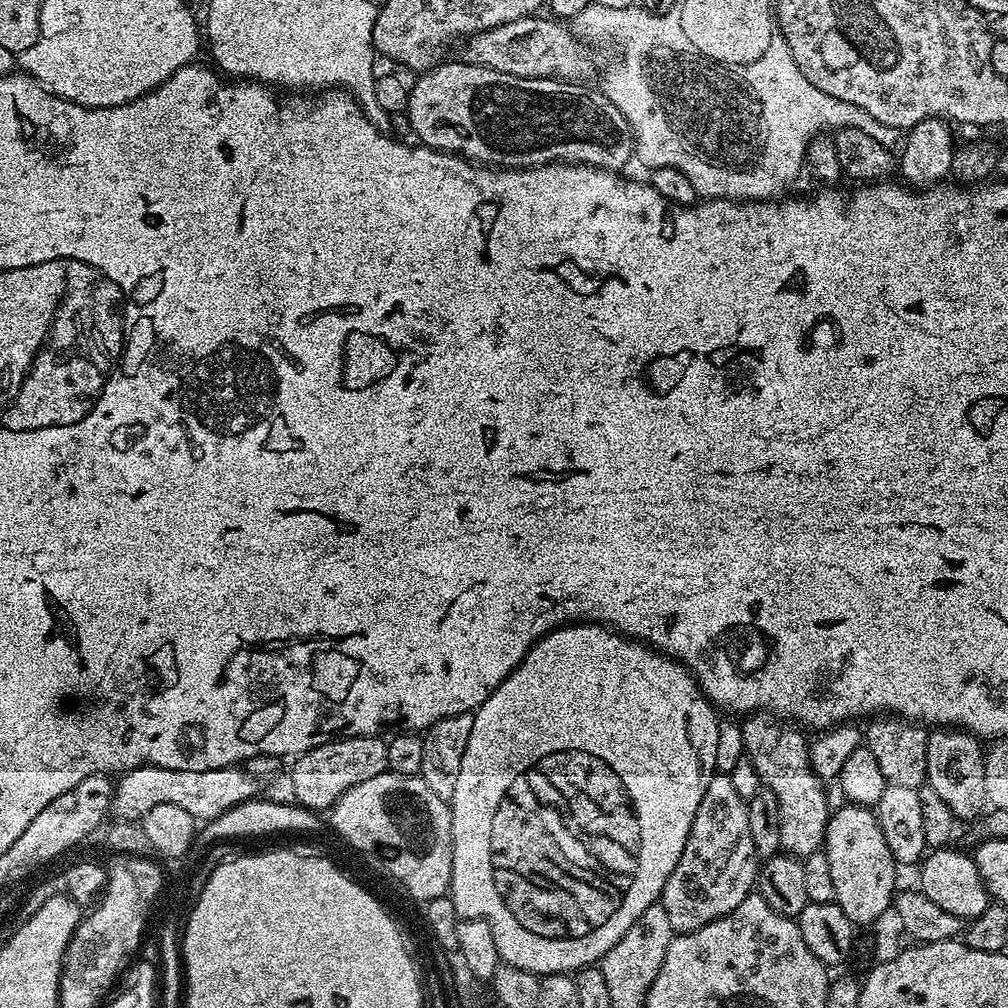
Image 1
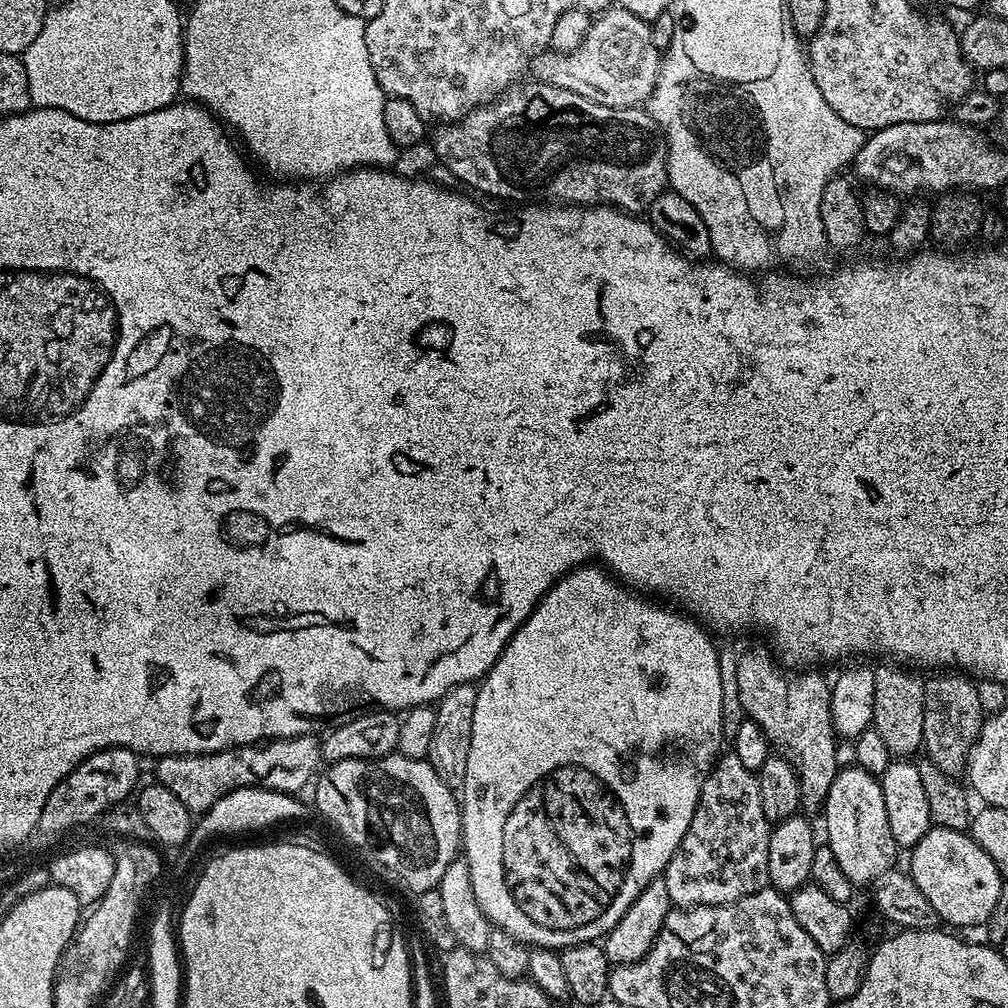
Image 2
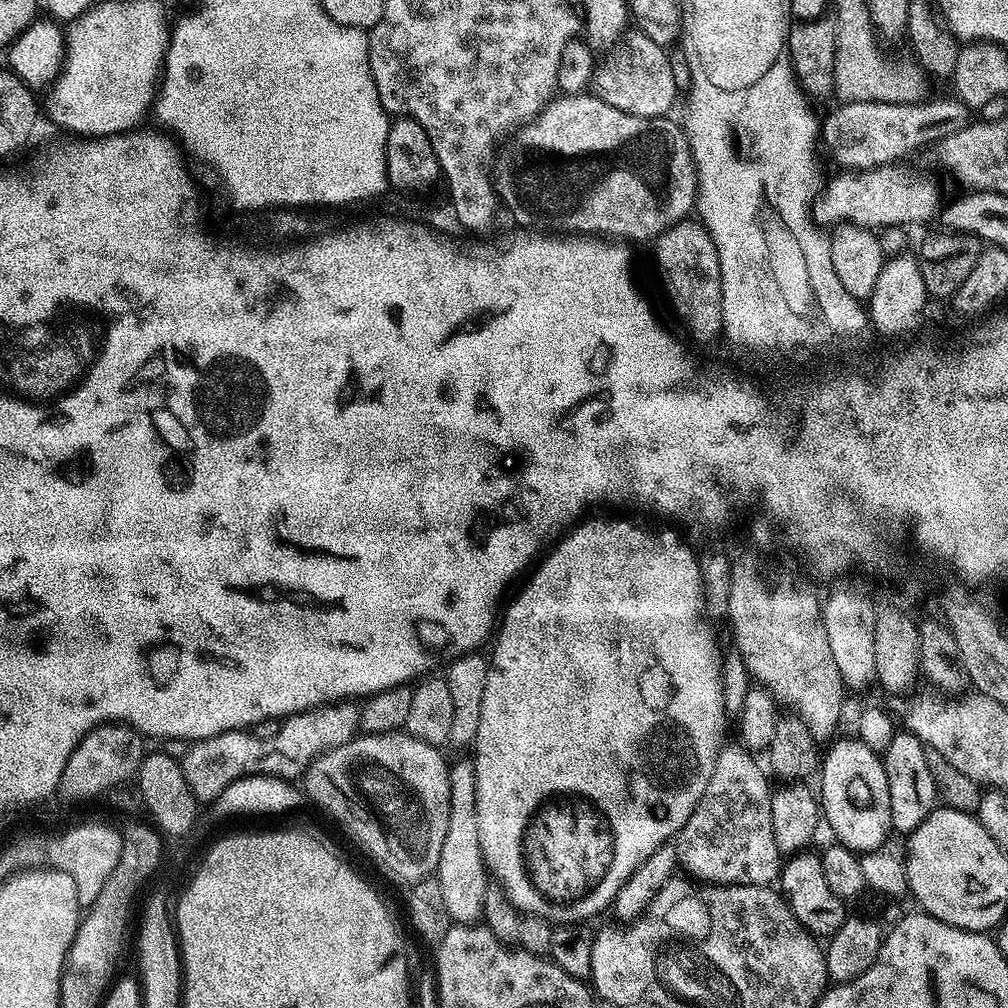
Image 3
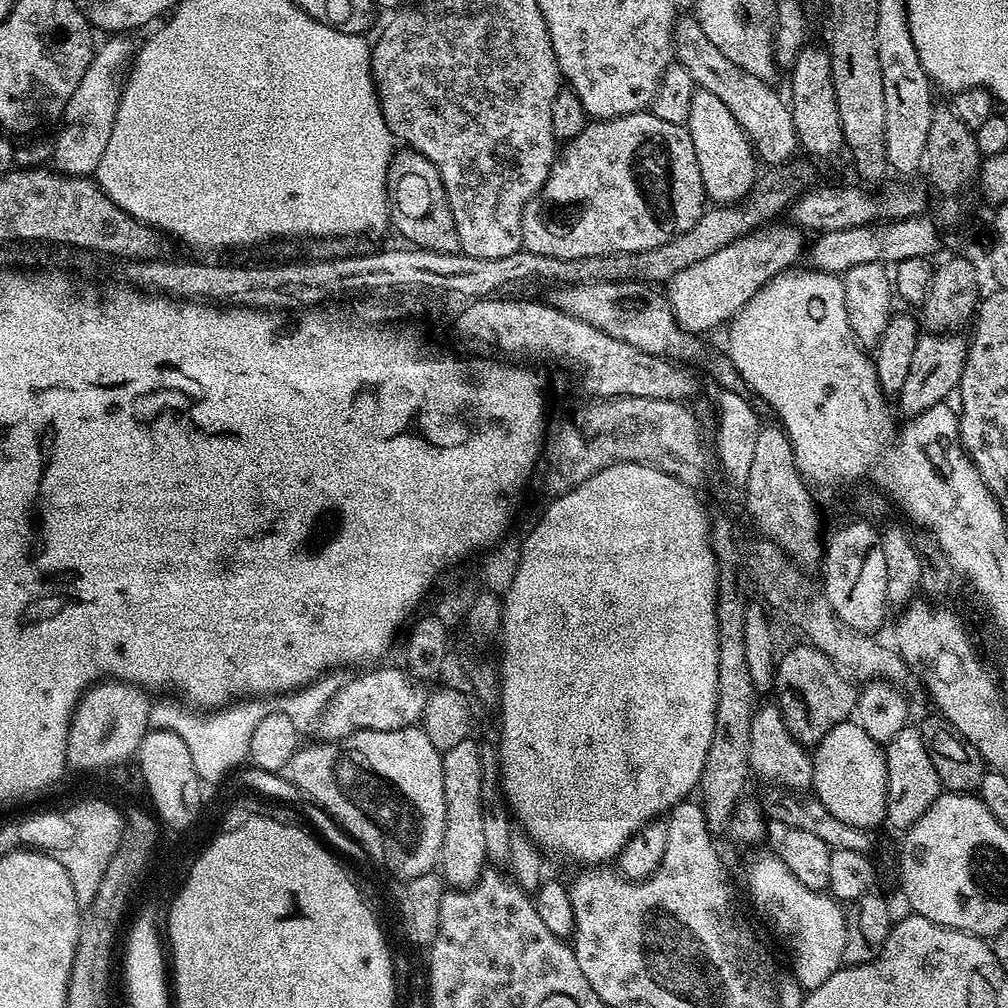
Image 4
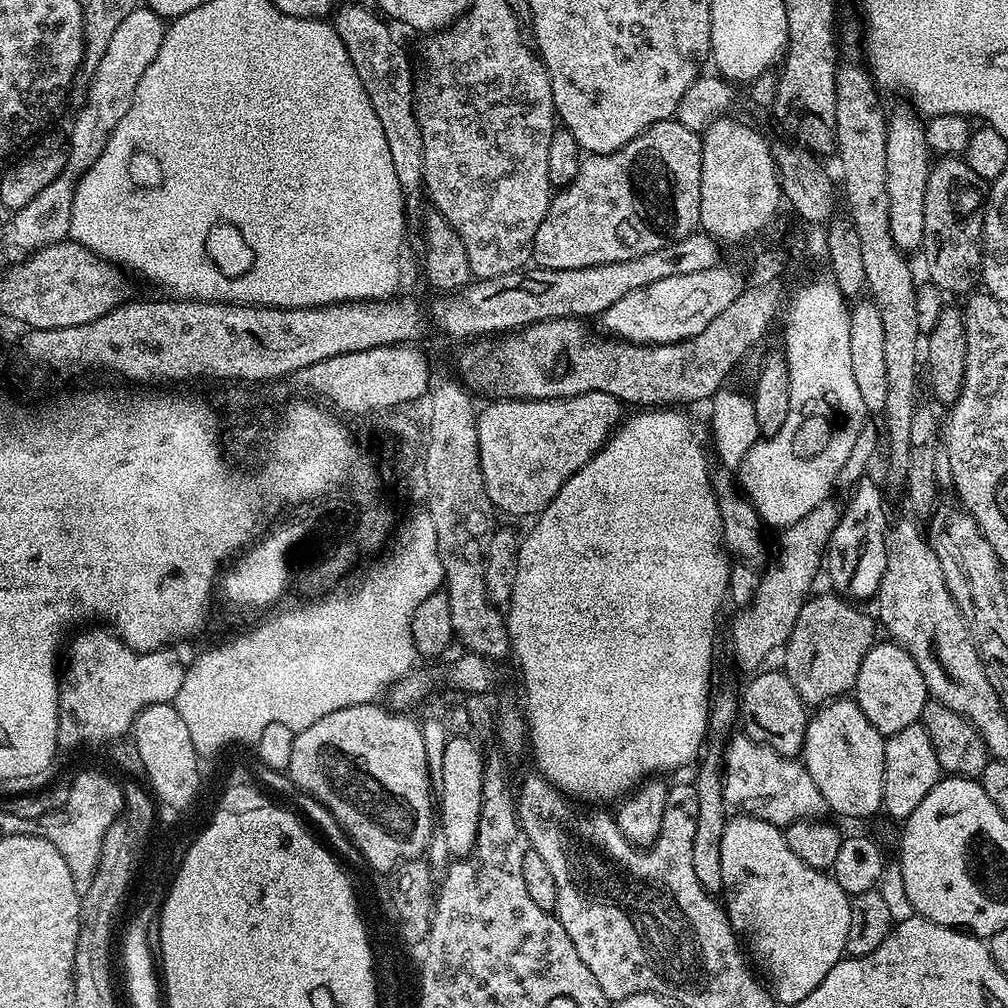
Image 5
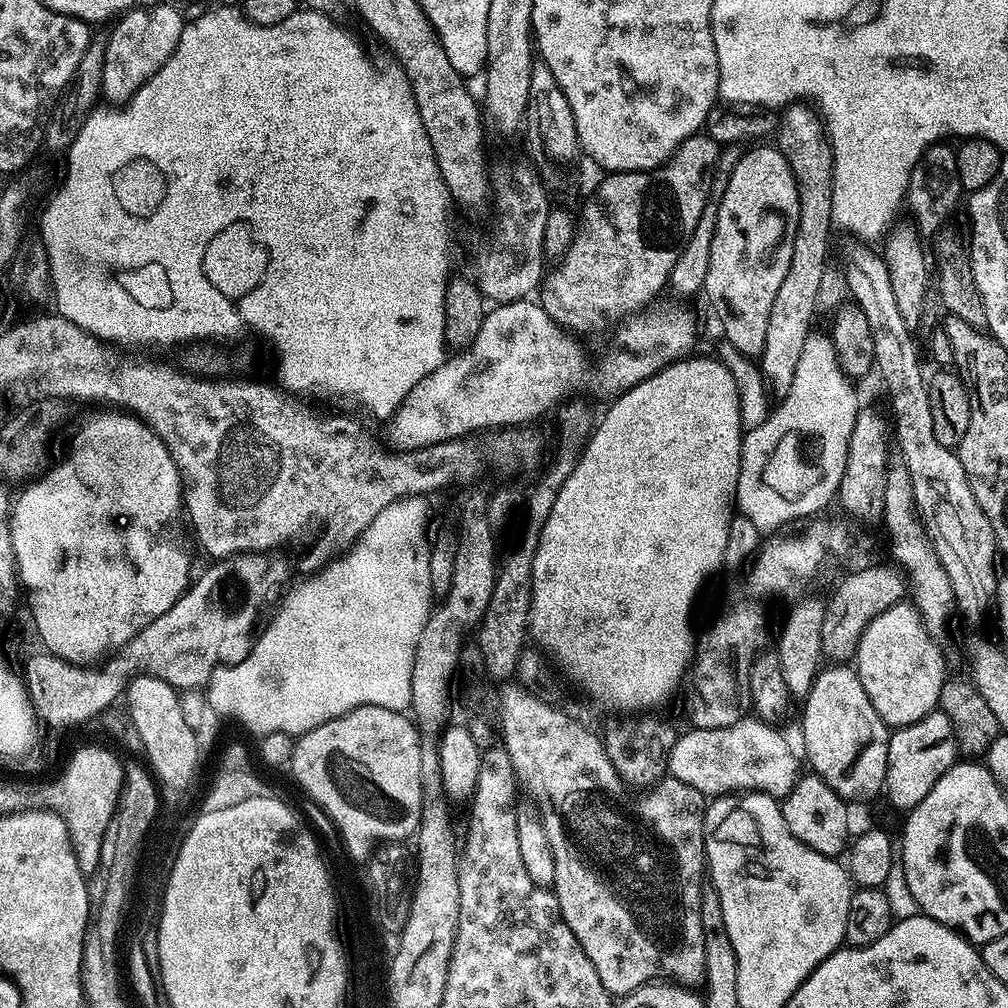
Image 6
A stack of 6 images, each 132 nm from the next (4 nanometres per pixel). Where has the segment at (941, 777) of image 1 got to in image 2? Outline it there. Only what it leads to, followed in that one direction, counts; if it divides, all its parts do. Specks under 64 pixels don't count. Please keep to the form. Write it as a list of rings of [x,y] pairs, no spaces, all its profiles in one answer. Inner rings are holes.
[[[944,670],[925,679],[925,717],[922,723],[923,751],[938,770],[956,778],[968,767],[968,755],[978,738],[986,719],[986,711],[980,705],[980,692],[971,684],[963,671]],[[968,680],[969,681],[968,681]],[[928,751],[928,752],[926,752]],[[960,772],[960,773],[959,773]]]

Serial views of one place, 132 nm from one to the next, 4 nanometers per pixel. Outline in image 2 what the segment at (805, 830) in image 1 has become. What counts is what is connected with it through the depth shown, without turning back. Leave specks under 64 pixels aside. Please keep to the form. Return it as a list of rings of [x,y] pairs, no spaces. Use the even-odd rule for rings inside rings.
[[[767,647],[764,648],[746,649],[736,664],[736,696],[740,699],[740,708],[747,719],[763,730],[771,747],[792,764],[800,779],[803,807],[819,809],[838,771],[838,737],[830,718],[832,690],[829,681],[824,681],[816,670],[796,670],[793,676],[783,672],[788,670],[781,667]]]

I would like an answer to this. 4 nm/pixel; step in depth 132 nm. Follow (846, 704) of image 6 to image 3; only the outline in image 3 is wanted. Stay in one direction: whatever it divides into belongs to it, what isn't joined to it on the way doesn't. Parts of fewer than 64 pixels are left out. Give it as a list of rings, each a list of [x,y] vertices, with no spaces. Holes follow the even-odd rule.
[[[859,738],[851,739],[837,739],[823,757],[818,772],[818,799],[823,819],[836,835],[833,837],[851,852],[863,854],[883,849],[887,845],[884,843],[888,840],[888,832],[893,831],[890,786],[886,782],[883,759]]]

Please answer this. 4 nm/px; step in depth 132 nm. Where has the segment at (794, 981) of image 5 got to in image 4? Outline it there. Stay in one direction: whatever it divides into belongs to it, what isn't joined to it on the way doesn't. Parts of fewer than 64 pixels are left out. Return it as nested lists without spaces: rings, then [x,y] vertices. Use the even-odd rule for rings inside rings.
[[[772,854],[758,857],[749,866],[748,896],[788,947],[788,960],[792,963],[790,971],[801,988],[811,990],[822,986],[826,978],[842,967],[848,918],[845,909],[827,891],[815,892],[810,886],[802,886],[802,882],[786,870],[786,862]]]

